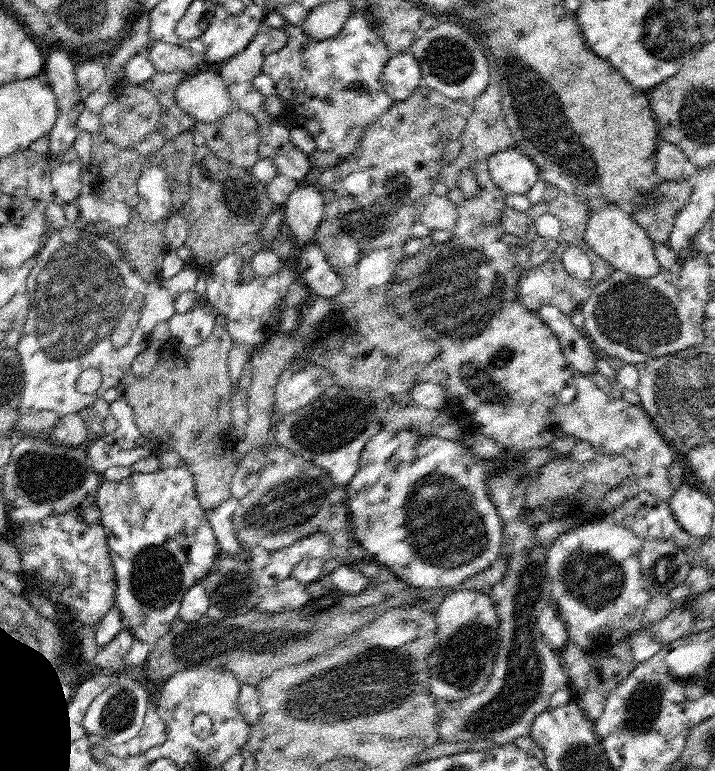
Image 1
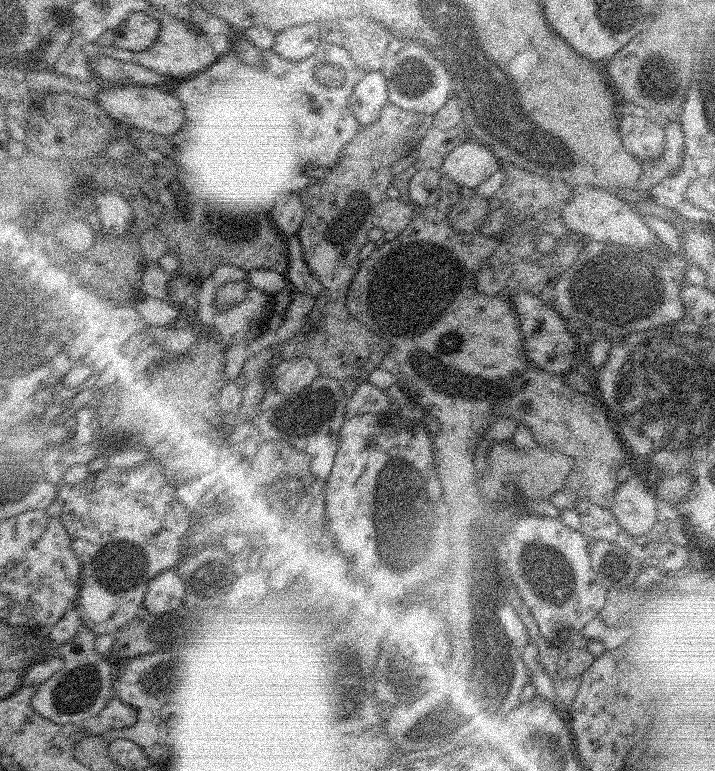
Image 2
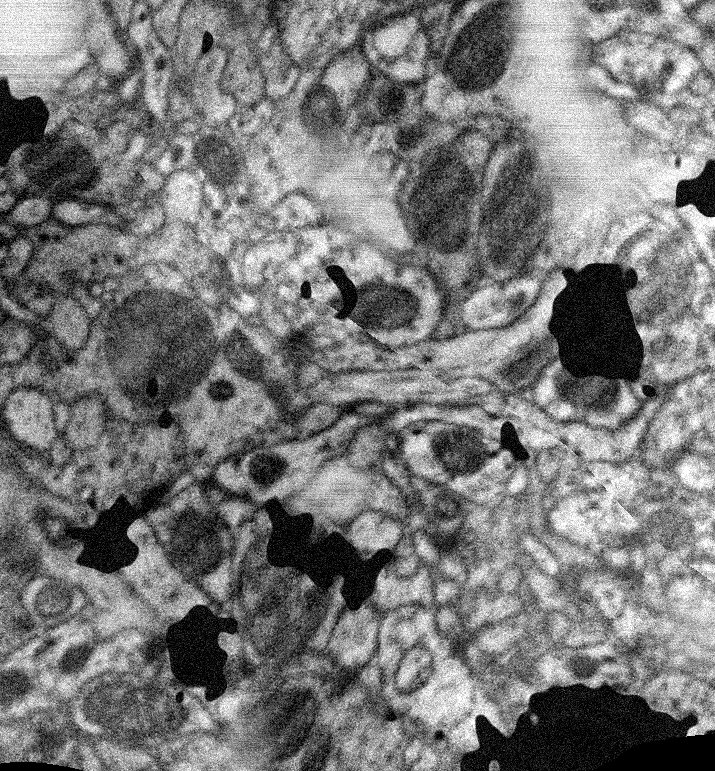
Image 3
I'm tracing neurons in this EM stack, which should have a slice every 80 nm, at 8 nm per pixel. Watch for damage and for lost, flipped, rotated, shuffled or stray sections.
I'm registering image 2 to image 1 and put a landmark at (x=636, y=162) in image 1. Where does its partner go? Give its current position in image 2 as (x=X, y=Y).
(x=602, y=135)

